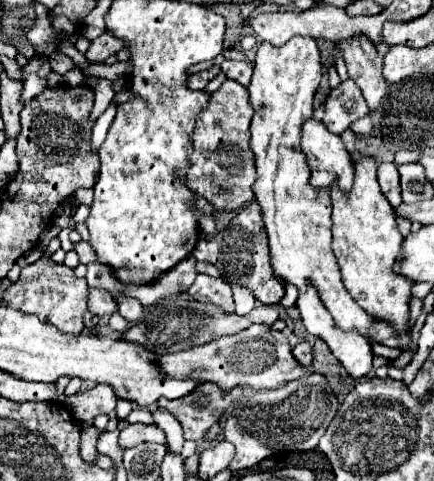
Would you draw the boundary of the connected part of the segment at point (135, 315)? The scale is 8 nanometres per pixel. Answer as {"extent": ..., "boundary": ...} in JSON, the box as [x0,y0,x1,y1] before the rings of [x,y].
{"extent":[118,297,144,323],"boundary":[[[120,297],[118,309],[120,309],[120,315],[126,317],[130,323],[136,323],[144,315],[144,307],[136,299],[130,299],[130,297]]]}

